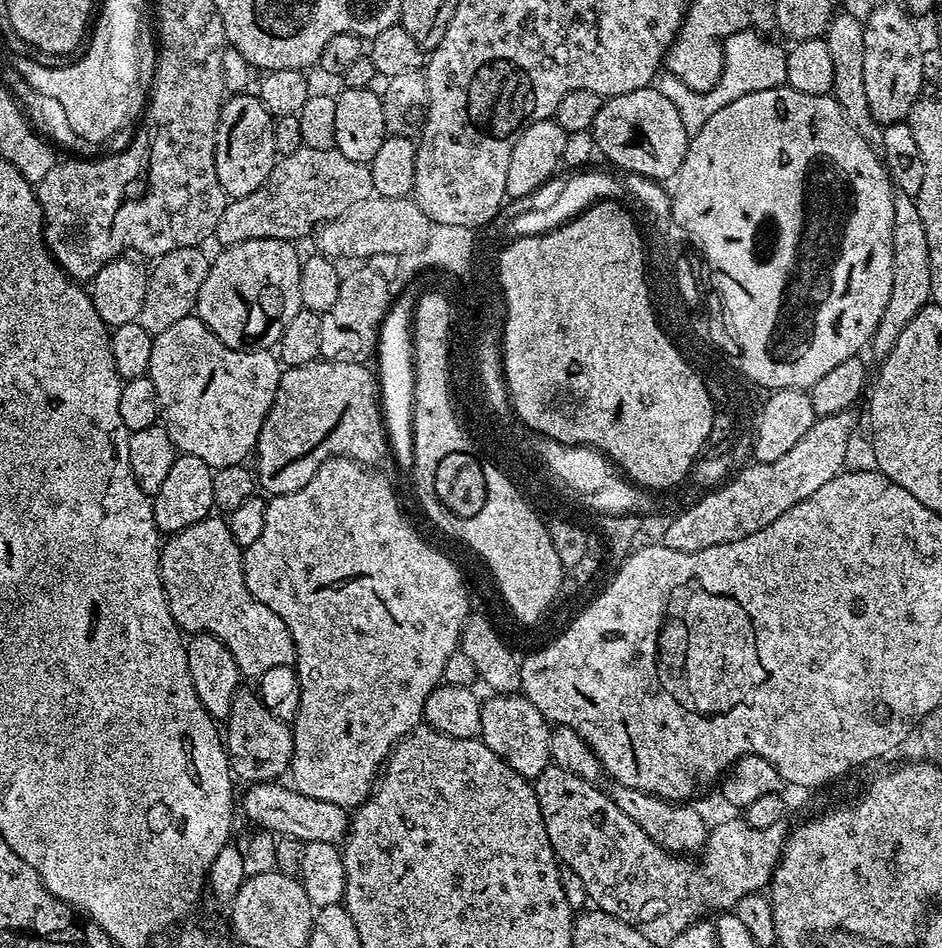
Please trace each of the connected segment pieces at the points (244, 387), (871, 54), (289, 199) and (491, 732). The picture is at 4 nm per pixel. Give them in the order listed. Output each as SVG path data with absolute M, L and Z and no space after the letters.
M193 314L174 322L174 326L152 337L147 376L158 390L160 420L177 453L202 458L214 470L243 464L253 455L262 422L274 402L282 365L271 351L239 352L226 346Z
M903 3L880 4L864 20L864 41L866 42L866 63L862 65L863 81L866 84L870 114L883 126L907 121L910 110L921 99L925 91L924 52L920 49L920 32Z
M301 146L294 150L294 154L286 154L277 159L266 182L262 182L262 186L258 186L254 194L229 199L226 210L222 210L222 218L218 218L214 240L215 243L220 243L220 246L241 244L251 240L300 242L303 236L311 237L321 224L337 220L358 202L373 195L373 192L372 169L368 164L350 162L350 158L346 158L346 154L339 152L336 147L330 150L314 150Z
M492 694L489 697L489 700L485 699L480 705L480 736L486 747L506 760L519 776L535 778L542 774L552 758L548 749L549 721L544 719L538 706L534 706L534 702L530 702L522 694Z

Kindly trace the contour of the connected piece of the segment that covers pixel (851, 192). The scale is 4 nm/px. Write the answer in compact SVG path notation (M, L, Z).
M785 86L758 90L738 98L738 102L730 102L730 106L722 106L722 110L689 139L686 158L674 177L675 184L671 194L676 199L676 210L670 214L670 220L677 229L690 228L695 236L700 236L703 263L708 263L729 280L728 288L720 292L720 300L724 303L732 336L740 347L738 367L761 389L807 390L818 382L818 378L834 370L834 366L846 362L846 358L861 355L871 345L874 330L878 330L878 322L882 322L882 310L886 310L886 302L890 302L890 285L894 283L894 189L881 153L867 144L831 95L802 94Z

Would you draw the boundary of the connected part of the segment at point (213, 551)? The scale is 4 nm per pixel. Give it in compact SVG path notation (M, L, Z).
M209 514L186 530L171 533L160 549L160 577L181 633L208 632L218 638L234 654L241 677L259 678L273 666L295 665L296 647L286 622L246 590L244 554L230 534L227 519Z

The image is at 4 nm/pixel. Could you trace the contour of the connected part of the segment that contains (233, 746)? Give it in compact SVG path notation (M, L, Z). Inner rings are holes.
M248 686L241 687L230 702L230 714L222 728L224 750L228 753L228 767L237 781L248 780L249 785L276 782L289 771L294 754L294 738L289 721L274 718L260 701L259 695Z

